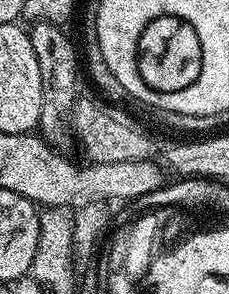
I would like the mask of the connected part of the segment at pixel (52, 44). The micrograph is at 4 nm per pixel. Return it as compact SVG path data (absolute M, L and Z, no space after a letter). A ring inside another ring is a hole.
M34 23L30 27L34 54L38 59L41 74L42 109L38 131L53 145L60 145L67 135L69 138L70 123L66 117L71 116L72 108L75 107L78 98L76 92L76 82L80 79L79 73L76 72L78 47L76 51L75 45L68 40L66 32L64 27L55 27L52 23Z

